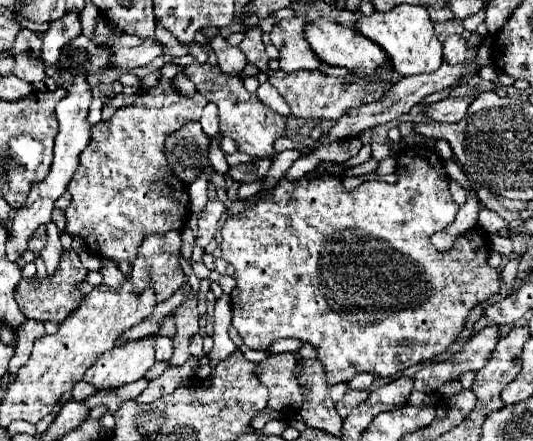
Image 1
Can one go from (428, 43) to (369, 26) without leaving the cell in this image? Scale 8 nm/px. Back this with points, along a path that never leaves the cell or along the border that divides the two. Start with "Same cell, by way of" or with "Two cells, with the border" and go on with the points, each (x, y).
Same cell, by way of (399, 43)

